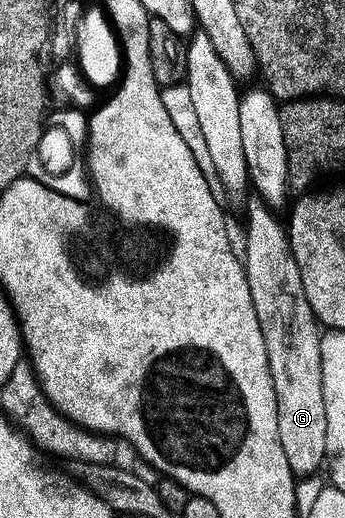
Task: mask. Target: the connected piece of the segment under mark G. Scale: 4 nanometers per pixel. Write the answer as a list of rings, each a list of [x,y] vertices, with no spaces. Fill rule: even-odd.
[[[259,197],[249,203],[249,229],[245,237],[243,262],[245,276],[251,285],[251,301],[255,301],[255,313],[259,313],[259,329],[263,329],[263,341],[267,341],[267,361],[271,365],[271,377],[275,381],[275,397],[279,401],[279,437],[291,461],[294,475],[304,477],[322,470],[327,459],[327,401],[323,397],[323,357],[321,356],[322,328],[307,301],[303,289],[303,277],[289,244],[286,224],[276,219],[274,208],[268,207]]]

